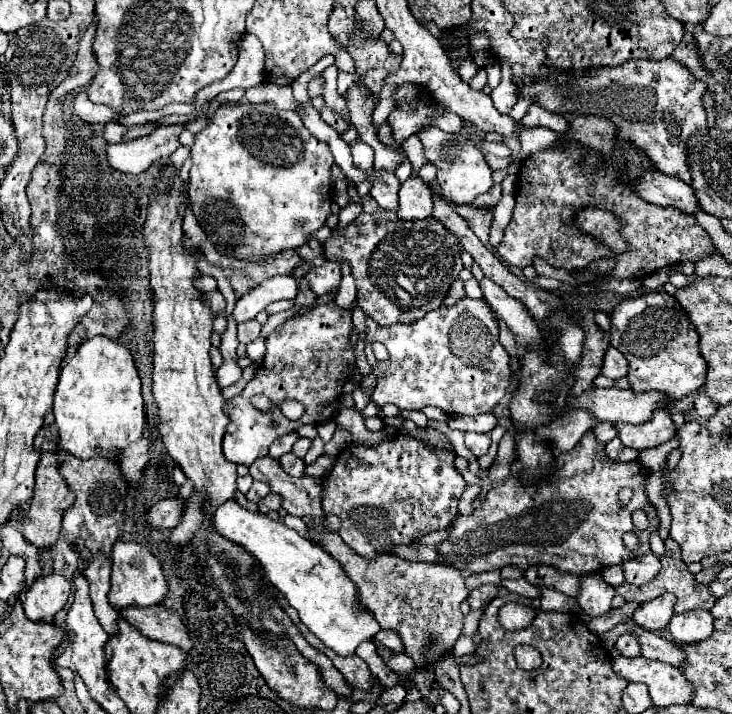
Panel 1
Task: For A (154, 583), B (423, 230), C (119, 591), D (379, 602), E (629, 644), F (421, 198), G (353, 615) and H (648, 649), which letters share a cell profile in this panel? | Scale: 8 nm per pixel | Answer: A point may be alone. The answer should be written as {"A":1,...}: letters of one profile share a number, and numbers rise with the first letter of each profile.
{"A":1,"B":2,"C":1,"D":3,"E":4,"F":5,"G":6,"H":7}

